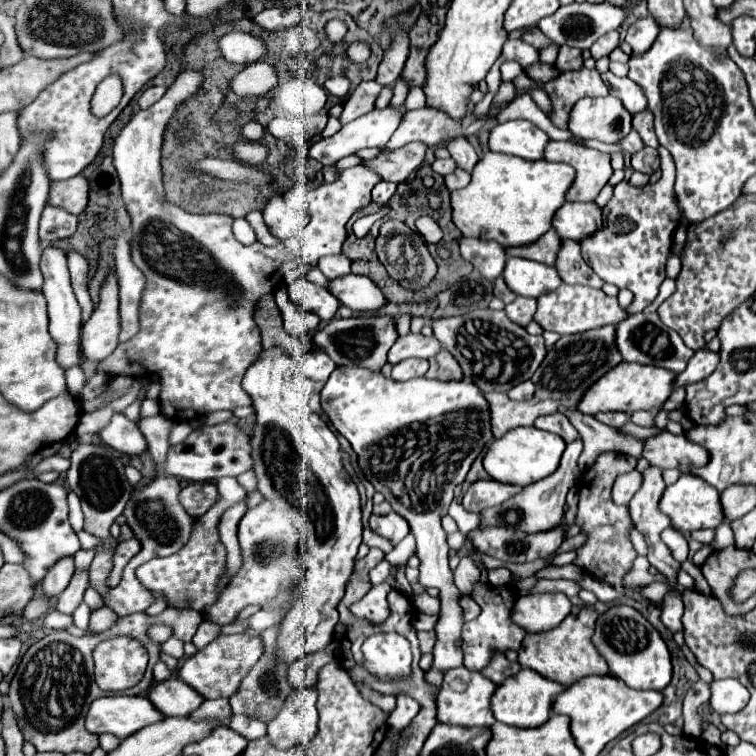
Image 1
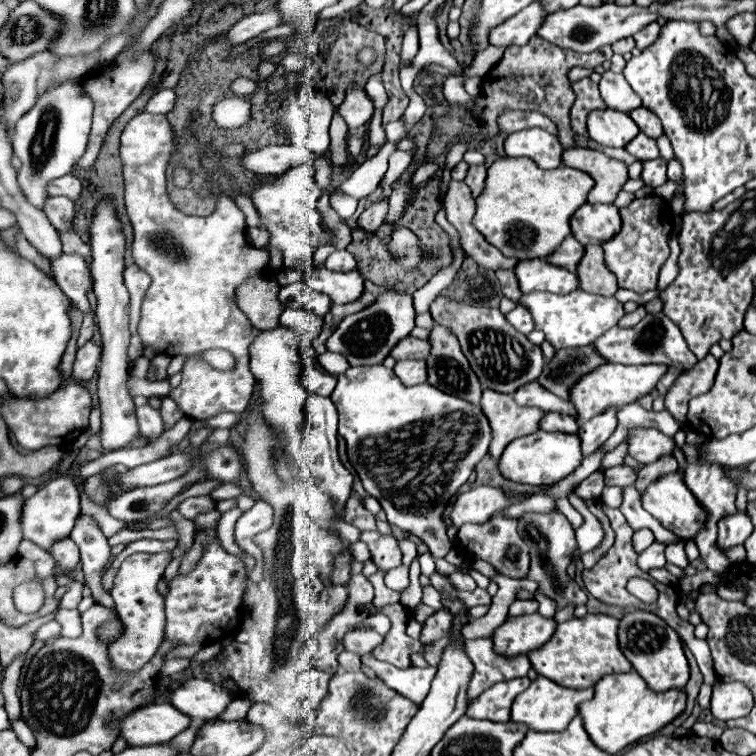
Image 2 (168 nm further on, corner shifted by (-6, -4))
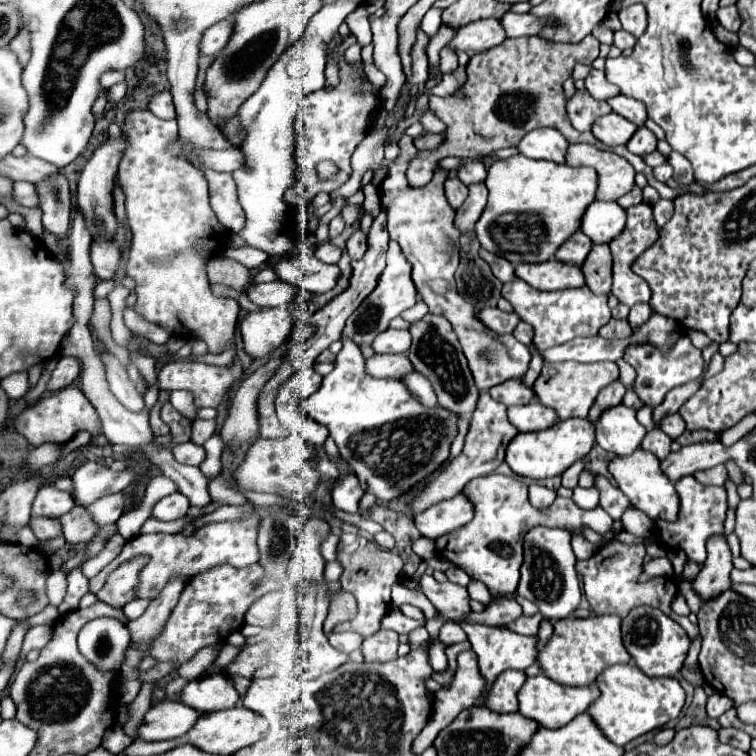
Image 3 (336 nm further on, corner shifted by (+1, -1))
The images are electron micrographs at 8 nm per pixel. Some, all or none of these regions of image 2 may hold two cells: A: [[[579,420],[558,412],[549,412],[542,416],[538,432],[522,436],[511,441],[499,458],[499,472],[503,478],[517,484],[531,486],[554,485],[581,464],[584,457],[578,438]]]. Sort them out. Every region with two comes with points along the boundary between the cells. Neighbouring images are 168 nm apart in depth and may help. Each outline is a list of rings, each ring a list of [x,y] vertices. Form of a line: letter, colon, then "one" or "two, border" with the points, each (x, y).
A: two, border (539, 428), (544, 431), (563, 431), (577, 435)

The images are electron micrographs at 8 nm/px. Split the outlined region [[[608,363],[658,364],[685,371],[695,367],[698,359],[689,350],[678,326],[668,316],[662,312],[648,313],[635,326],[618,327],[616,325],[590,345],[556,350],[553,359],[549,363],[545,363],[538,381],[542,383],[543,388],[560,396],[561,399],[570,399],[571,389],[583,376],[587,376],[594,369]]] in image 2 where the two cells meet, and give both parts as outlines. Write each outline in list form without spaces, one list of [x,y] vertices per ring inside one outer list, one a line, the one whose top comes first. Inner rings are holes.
[[[662,312],[646,314],[635,326],[618,327],[616,325],[595,340],[594,345],[596,352],[608,360],[608,363],[624,365],[658,364],[682,371],[691,369],[698,363],[698,359],[689,350],[678,326]]]
[[[594,343],[580,348],[562,348],[556,350],[549,363],[545,363],[538,381],[561,399],[570,399],[573,386],[605,364],[608,360],[596,352]]]

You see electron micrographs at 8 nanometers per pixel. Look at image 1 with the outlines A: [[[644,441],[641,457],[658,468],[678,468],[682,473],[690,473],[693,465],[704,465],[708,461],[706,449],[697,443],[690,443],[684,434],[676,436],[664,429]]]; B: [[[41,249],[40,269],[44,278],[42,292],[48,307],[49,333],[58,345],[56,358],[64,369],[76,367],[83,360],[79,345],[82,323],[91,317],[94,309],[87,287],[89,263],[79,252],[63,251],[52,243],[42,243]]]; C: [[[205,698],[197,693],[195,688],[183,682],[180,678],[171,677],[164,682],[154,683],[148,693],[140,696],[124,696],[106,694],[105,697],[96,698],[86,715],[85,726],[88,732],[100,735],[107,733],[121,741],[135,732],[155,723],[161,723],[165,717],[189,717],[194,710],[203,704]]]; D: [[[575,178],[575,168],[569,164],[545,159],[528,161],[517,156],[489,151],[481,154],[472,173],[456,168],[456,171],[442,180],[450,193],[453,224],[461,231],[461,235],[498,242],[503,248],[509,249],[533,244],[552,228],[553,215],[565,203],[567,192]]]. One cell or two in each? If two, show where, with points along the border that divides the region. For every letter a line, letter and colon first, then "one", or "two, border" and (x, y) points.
A: one
B: two, border (66, 251), (65, 256), (69, 280), (74, 296), (80, 305), (82, 322)
C: two, border (146, 694), (146, 697), (166, 716)
D: two, border (472, 173), (466, 185), (449, 192)

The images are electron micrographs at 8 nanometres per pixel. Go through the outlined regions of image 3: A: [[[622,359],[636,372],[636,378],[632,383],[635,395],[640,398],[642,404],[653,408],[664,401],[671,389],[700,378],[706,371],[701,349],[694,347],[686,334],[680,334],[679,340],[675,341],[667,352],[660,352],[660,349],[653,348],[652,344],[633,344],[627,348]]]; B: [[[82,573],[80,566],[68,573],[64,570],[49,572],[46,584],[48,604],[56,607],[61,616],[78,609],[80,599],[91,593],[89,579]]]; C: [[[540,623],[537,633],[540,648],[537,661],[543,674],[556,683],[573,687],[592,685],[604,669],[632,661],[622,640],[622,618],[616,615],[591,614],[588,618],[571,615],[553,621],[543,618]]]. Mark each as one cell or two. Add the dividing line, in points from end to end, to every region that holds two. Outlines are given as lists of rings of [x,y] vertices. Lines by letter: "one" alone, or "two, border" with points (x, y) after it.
A: one
B: two, border (66, 573), (66, 592), (58, 607)
C: two, border (553, 621), (553, 633), (540, 648)

